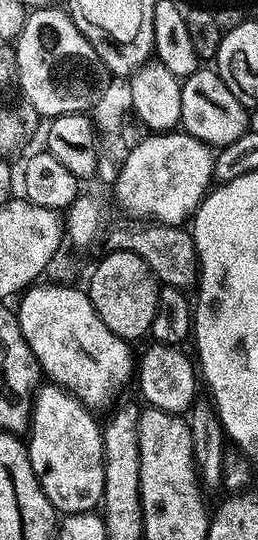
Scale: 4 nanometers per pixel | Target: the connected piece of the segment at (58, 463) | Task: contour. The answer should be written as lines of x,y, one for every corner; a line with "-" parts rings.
45,385
40,388
39,394
36,396
33,405
33,417
31,420
31,430
27,435
27,446
29,449
29,460
31,461
31,469
35,469
35,477
39,481
39,485
43,489
43,493
47,497
47,501
51,501
53,510
58,513
64,513
66,516
83,514
85,512
92,512
104,500
105,497
105,448
101,446
101,436
103,434
102,428
97,427
94,412
82,405
80,401
74,399
69,392
64,391
63,388
56,385

